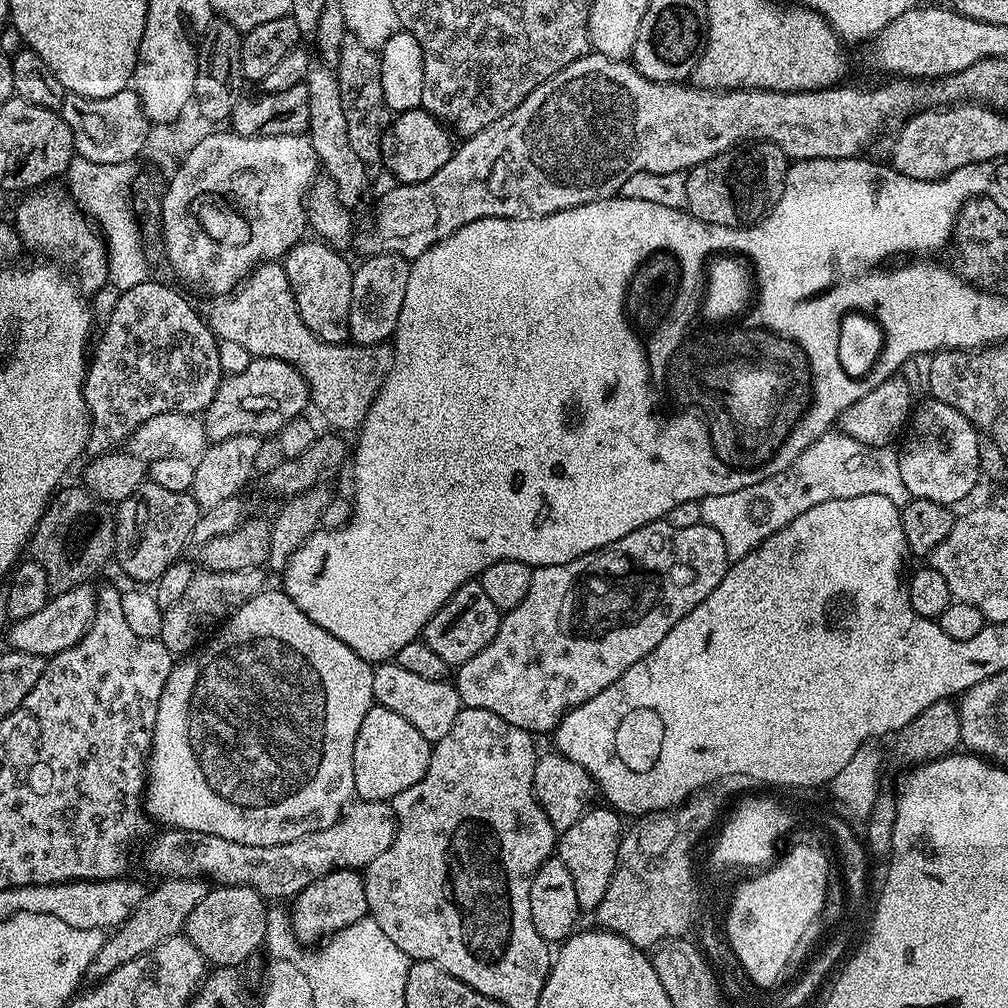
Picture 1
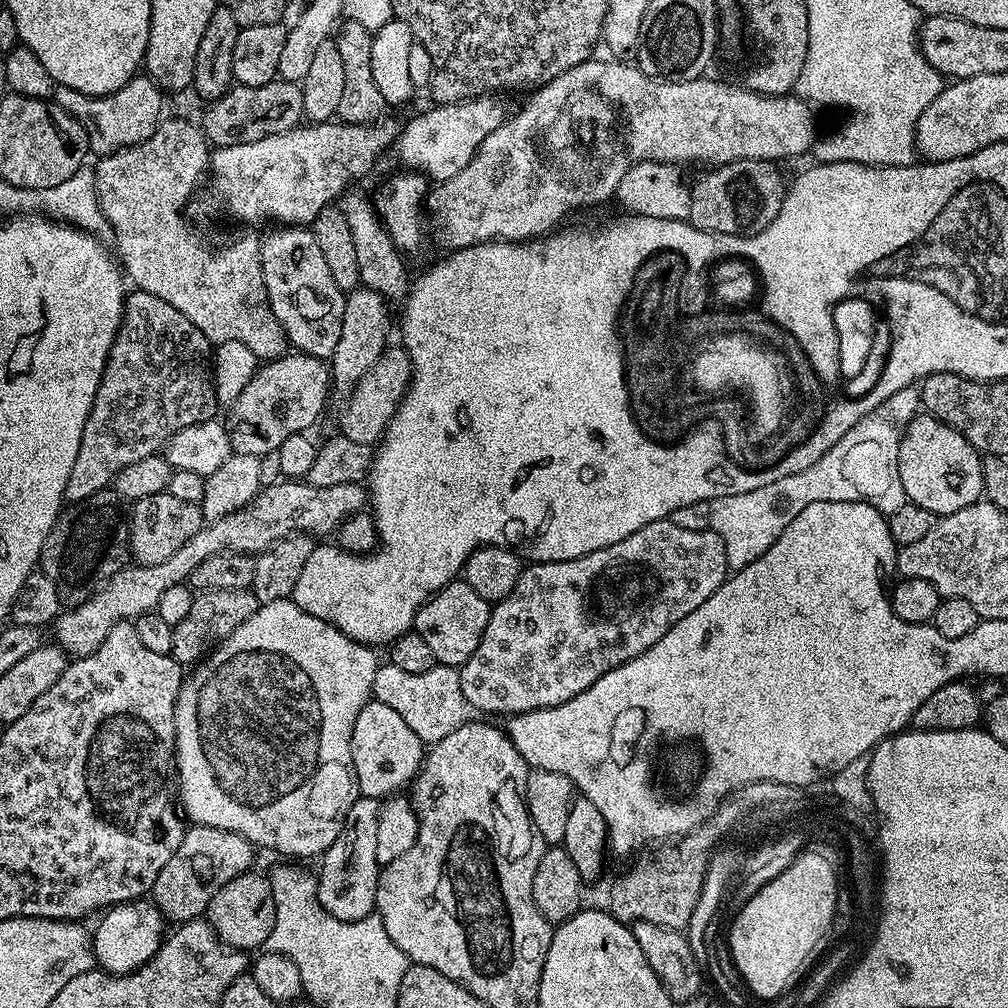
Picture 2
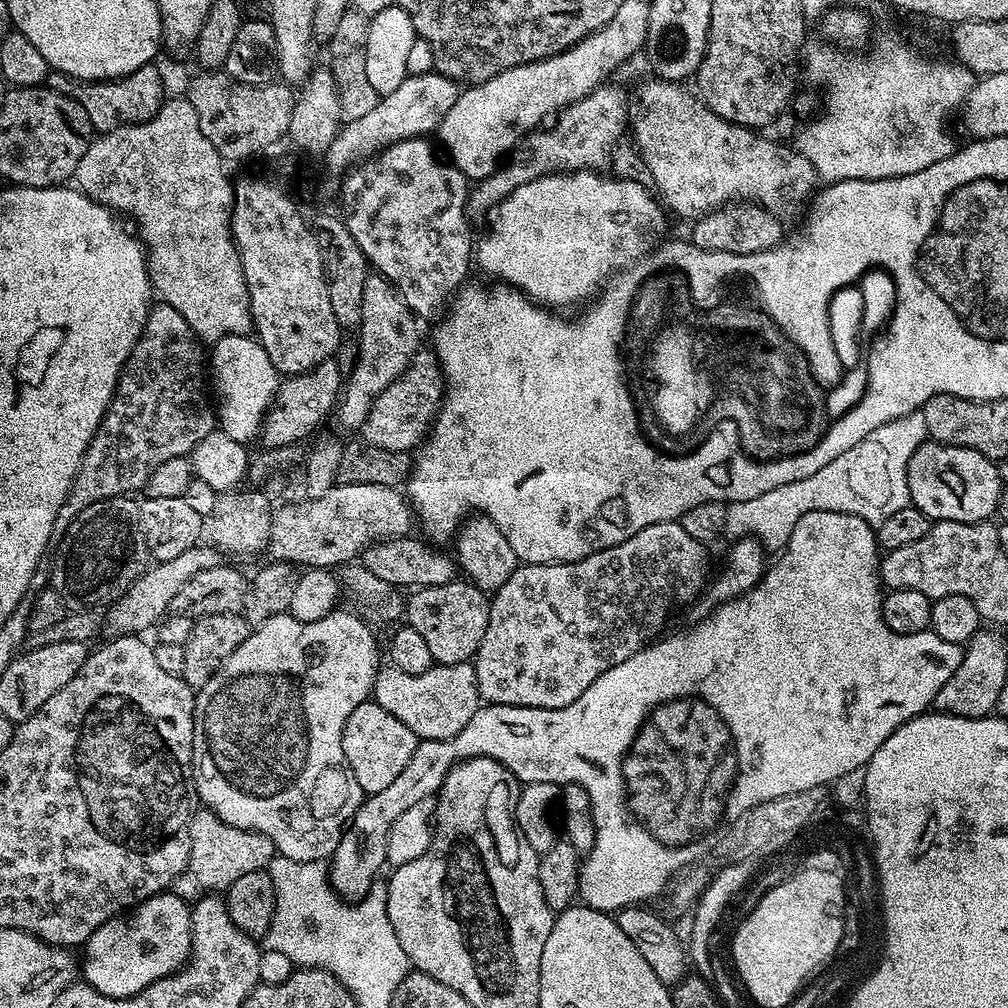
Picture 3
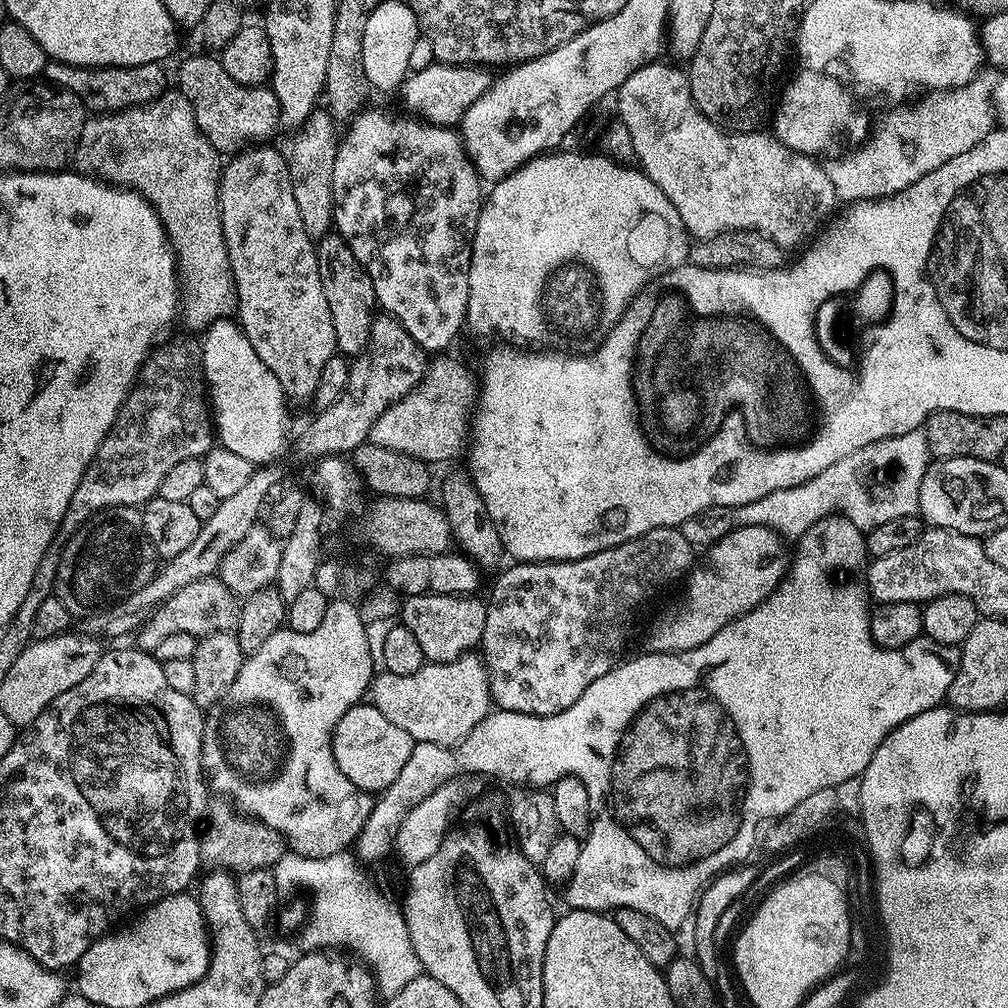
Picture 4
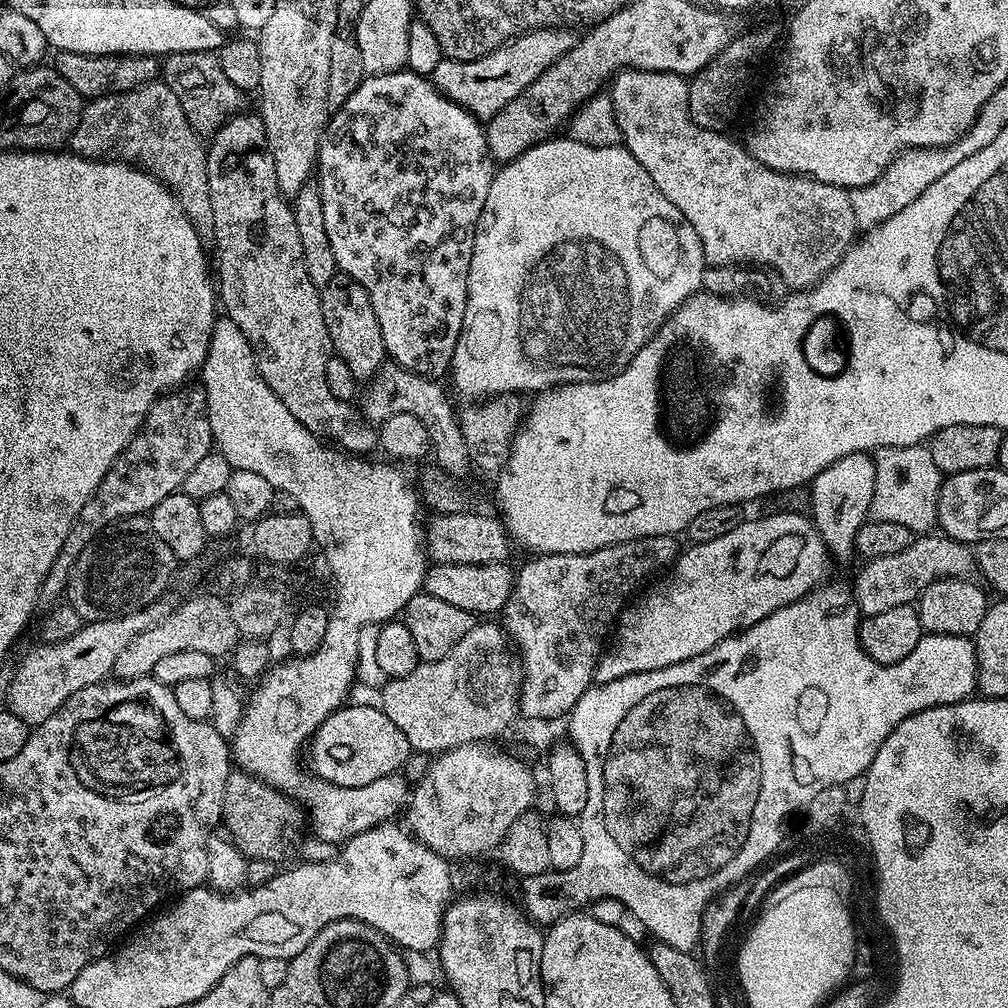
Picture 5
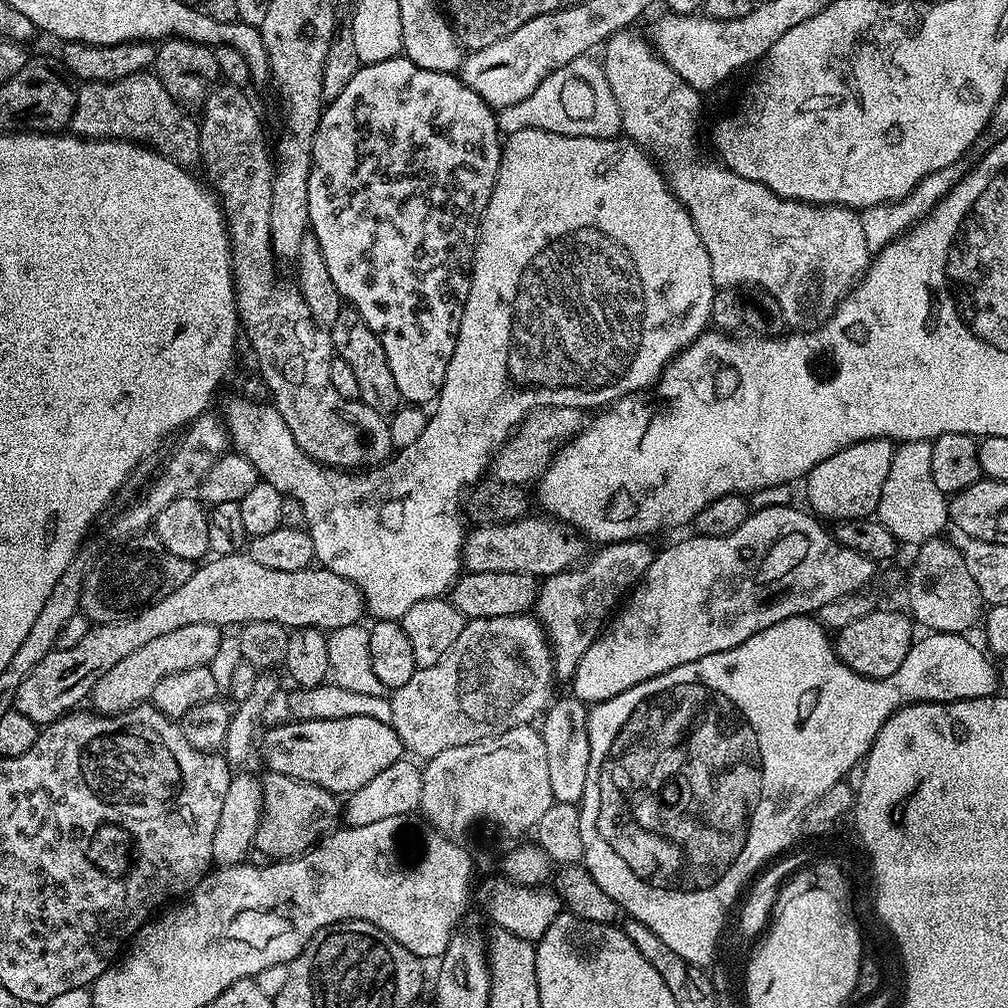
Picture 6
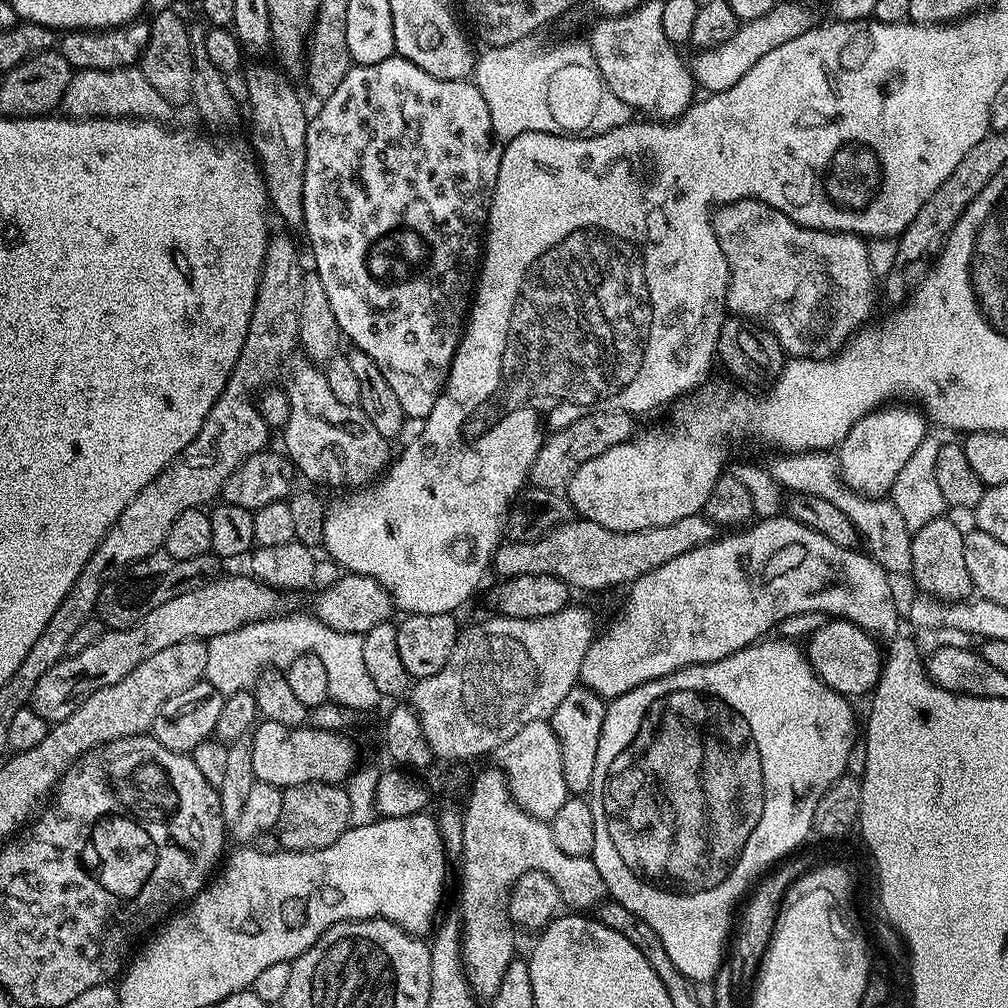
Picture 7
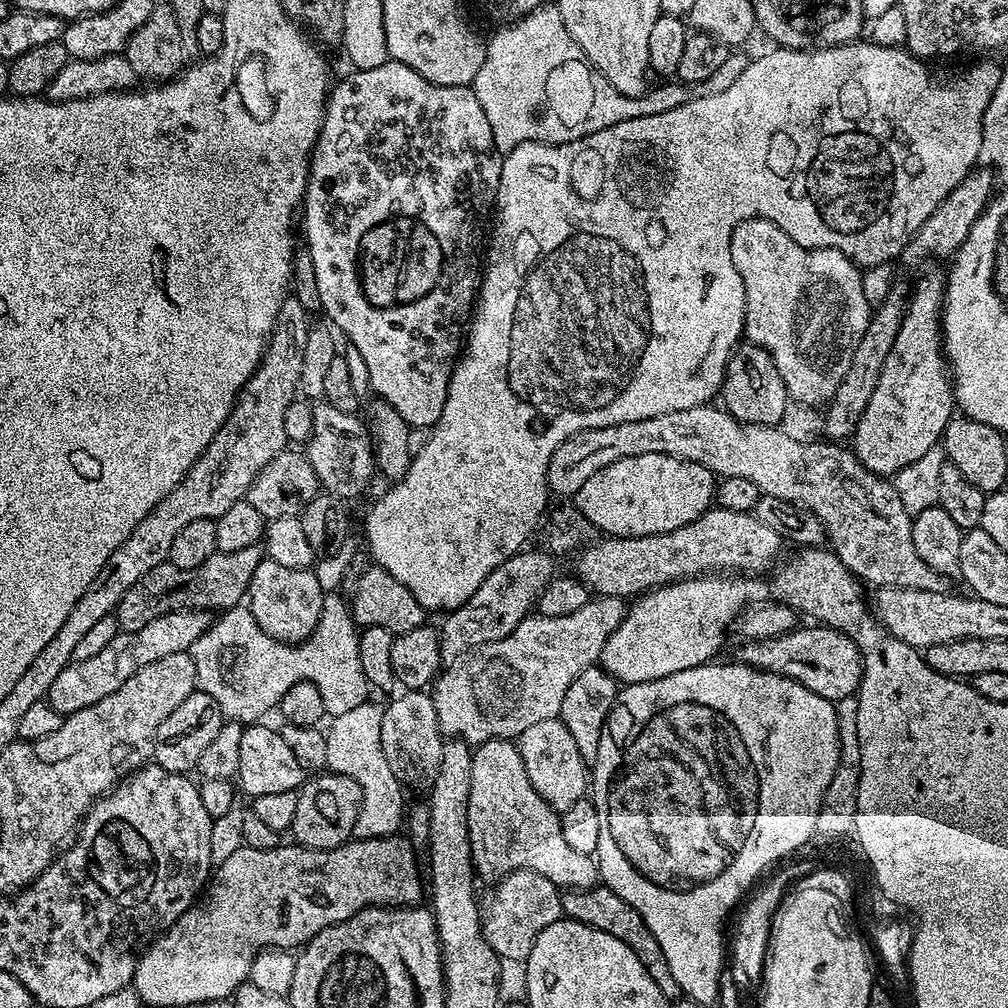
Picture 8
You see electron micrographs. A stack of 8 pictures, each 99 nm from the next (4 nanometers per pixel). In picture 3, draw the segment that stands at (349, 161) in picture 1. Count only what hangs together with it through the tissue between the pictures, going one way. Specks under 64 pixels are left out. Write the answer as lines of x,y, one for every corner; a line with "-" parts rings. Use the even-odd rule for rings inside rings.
370,274
366,278
366,286
362,289
362,318
358,325
360,332
360,349
356,352
356,365
352,373
347,373
346,383
343,385
338,403
334,409
334,420
344,428
361,429
372,409
372,402
376,396
390,386
408,368
412,361
412,355
421,347
420,328
418,318
406,306
406,302
396,293
396,288
388,280
379,274

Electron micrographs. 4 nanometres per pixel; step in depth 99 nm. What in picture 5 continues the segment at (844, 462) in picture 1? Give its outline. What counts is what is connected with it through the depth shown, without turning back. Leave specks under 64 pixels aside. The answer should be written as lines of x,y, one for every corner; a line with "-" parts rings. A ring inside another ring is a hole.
923,443
901,448
877,448
874,452
874,492
870,505
871,519
882,522
898,522
914,534
928,534
937,527
940,511
938,494
942,473
934,466
927,447

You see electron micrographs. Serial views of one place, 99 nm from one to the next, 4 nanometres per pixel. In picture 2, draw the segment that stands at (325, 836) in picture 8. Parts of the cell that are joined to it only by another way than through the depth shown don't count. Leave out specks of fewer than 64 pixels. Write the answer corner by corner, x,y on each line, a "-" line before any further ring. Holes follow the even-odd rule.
192,824
185,827
184,837
174,850
174,858
162,866
158,878
150,893
151,899
158,902
161,913
164,912
179,926
191,920
201,919
207,913
210,902
226,882
233,880
241,872
253,867
252,852
254,846
245,836
230,830
218,830
214,826

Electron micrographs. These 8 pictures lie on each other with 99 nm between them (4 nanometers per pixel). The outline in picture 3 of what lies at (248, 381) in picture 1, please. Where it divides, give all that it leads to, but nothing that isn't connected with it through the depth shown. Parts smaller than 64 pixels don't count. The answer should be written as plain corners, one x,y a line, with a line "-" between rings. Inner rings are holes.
335,359
323,360
309,372
301,372
299,376
287,377
276,389
276,399
260,430
259,439
264,448
281,448
291,444
300,444
304,439
333,413
342,391
342,372

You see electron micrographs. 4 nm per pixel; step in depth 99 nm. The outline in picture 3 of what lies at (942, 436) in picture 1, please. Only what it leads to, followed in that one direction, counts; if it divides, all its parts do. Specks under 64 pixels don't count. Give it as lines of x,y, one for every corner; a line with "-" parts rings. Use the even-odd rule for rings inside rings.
925,442
918,446
908,467
911,507
922,510
933,522
953,520
982,524
996,516
1000,504
1000,472
997,461
986,458
978,450
953,444

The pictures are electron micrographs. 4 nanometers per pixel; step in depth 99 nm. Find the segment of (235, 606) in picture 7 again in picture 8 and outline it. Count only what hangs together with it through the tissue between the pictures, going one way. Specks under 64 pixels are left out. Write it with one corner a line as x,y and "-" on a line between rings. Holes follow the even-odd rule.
179,608
176,612
167,612
154,622
146,622
142,630
133,632
117,631
116,637
106,645
94,658
73,660
54,678
46,697
48,704
54,706
61,716
66,717
82,710
86,706
94,706
94,702
102,702
106,694
114,694
130,674
138,674
142,666
150,666
150,662
158,662
158,658
166,658
166,654
178,654
191,649
194,641
202,638
202,634
214,622
211,611
203,608

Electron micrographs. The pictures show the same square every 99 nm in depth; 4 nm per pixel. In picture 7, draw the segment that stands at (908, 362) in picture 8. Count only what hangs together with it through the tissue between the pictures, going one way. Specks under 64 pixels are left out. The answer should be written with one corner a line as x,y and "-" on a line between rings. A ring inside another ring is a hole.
881,406
854,422
850,434
838,446
840,479
860,496
887,497
898,478
898,470
906,466
914,450
918,450
929,435
930,428
923,411
912,406
896,407
900,406

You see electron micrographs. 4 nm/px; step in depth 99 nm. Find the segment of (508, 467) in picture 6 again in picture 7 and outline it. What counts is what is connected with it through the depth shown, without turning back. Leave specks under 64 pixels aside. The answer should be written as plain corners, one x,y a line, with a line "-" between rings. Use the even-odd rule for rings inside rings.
597,410
578,418
570,426
555,429
540,448
530,473
531,483
551,492
563,489
582,462
590,462
590,458
598,458
598,454
633,439
632,420
634,416
630,412

